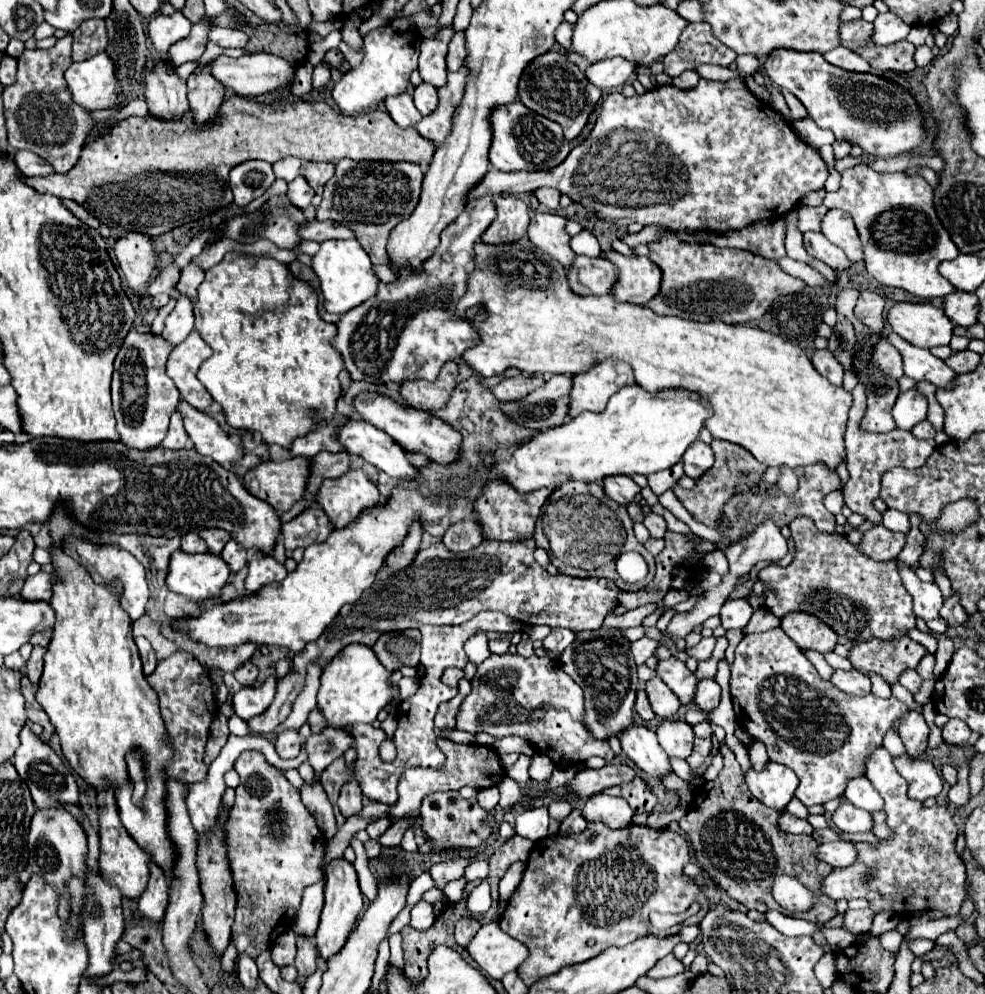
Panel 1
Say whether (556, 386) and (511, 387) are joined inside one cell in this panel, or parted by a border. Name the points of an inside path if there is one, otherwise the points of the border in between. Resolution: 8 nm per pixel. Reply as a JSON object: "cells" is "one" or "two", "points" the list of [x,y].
{"cells":"two","points":[[503,403],[519,402],[525,400],[528,397],[528,394],[531,394],[534,390],[540,389],[542,386],[544,386],[545,383]]}

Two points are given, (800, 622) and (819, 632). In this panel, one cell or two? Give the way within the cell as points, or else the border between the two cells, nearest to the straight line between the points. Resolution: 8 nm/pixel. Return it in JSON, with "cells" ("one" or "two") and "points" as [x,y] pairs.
{"cells":"one","points":[[814,637]]}

